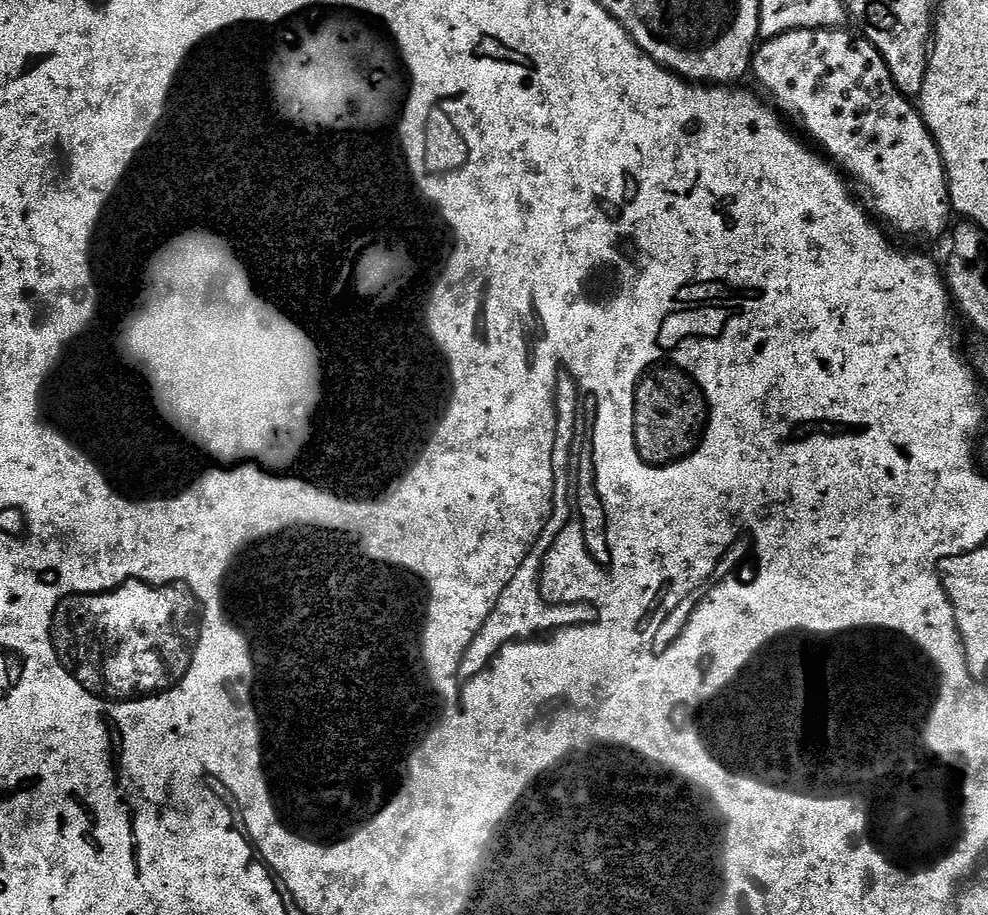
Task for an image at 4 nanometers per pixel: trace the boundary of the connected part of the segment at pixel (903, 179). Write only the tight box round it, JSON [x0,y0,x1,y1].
[750,26,954,236]

